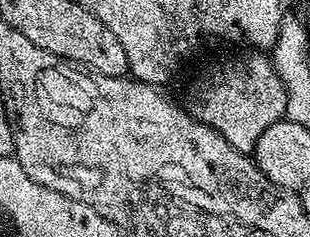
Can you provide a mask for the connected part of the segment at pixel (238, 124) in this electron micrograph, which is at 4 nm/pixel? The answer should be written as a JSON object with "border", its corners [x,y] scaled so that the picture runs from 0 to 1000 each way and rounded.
{"border":[[[790,219],[781,245],[752,245],[687,295],[687,316],[623,397],[623,435],[603,460],[626,498],[677,532],[745,624],[813,654],[835,574],[874,523],[919,498],[926,388],[913,338],[881,283],[881,249],[855,219]]]}

